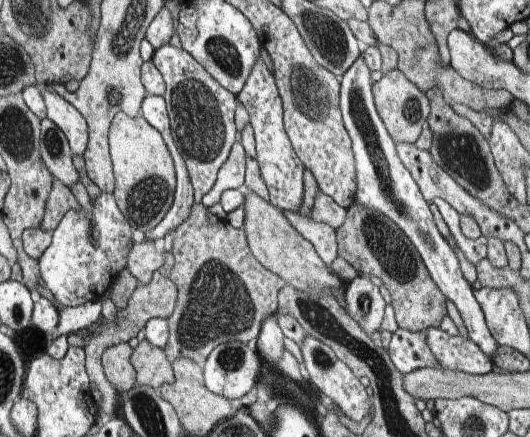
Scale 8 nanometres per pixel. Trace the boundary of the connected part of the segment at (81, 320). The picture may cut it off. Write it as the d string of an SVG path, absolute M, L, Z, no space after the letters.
M110 287L105 295L97 301L87 301L83 305L75 307L64 307L59 311L59 321L57 321L57 333L53 333L52 340L60 335L69 335L80 329L85 329L95 323L101 317L102 302L110 298L112 288Z

